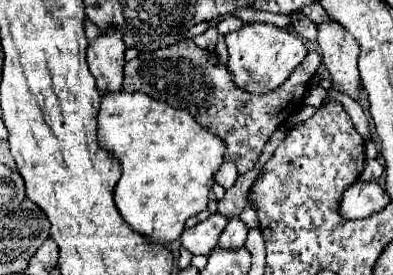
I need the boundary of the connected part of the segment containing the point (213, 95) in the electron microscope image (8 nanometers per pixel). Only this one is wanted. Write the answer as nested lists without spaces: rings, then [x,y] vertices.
[[[181,41],[179,45],[171,45],[165,49],[165,55],[157,53],[141,53],[137,59],[125,63],[123,89],[125,91],[141,91],[149,97],[163,101],[171,107],[189,111],[201,127],[221,137],[225,143],[223,161],[231,161],[237,165],[237,173],[245,175],[251,171],[259,155],[279,125],[303,105],[303,97],[307,93],[309,81],[317,73],[321,63],[319,53],[311,51],[301,61],[301,65],[291,73],[291,77],[267,95],[251,95],[235,89],[227,67],[219,61],[219,57],[211,51],[197,47],[193,41]]]

